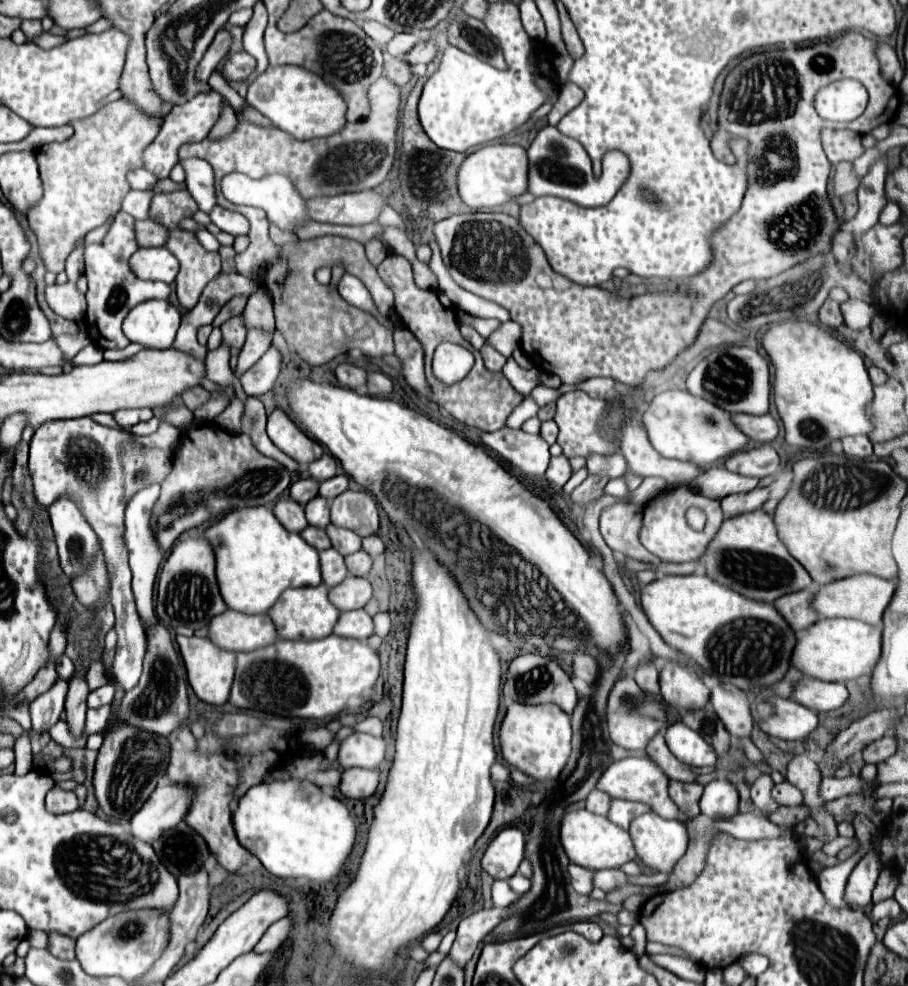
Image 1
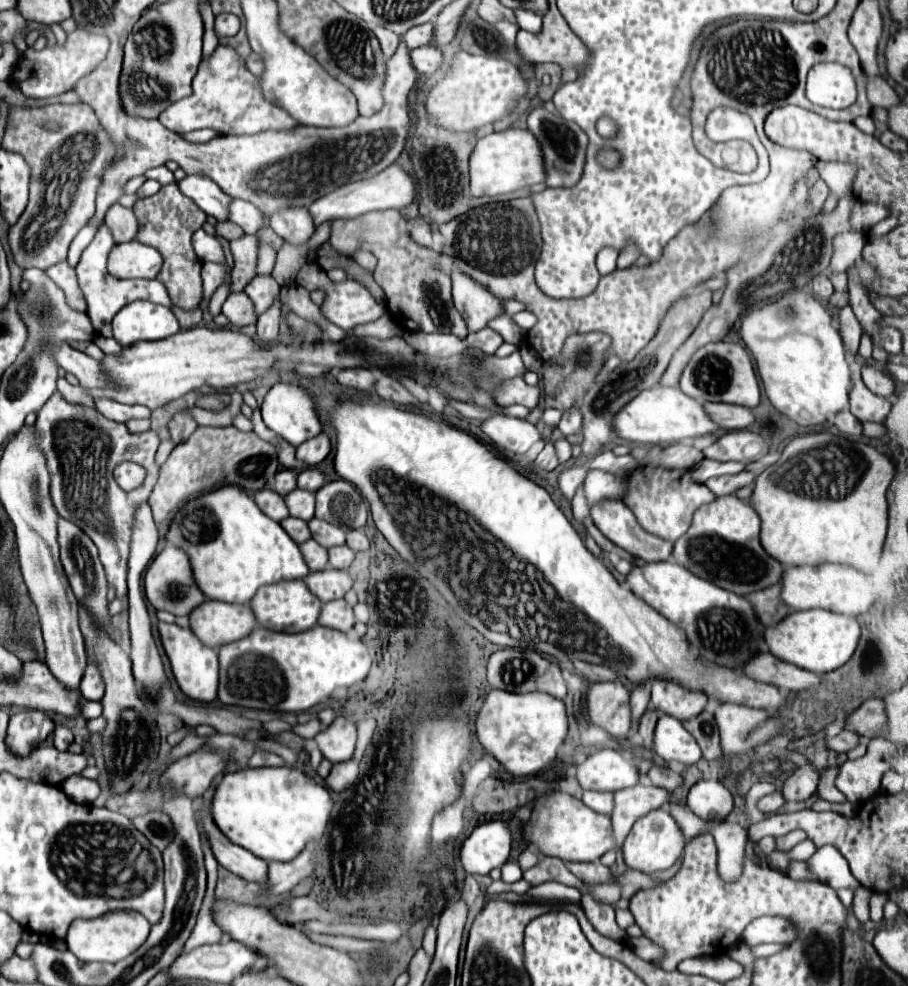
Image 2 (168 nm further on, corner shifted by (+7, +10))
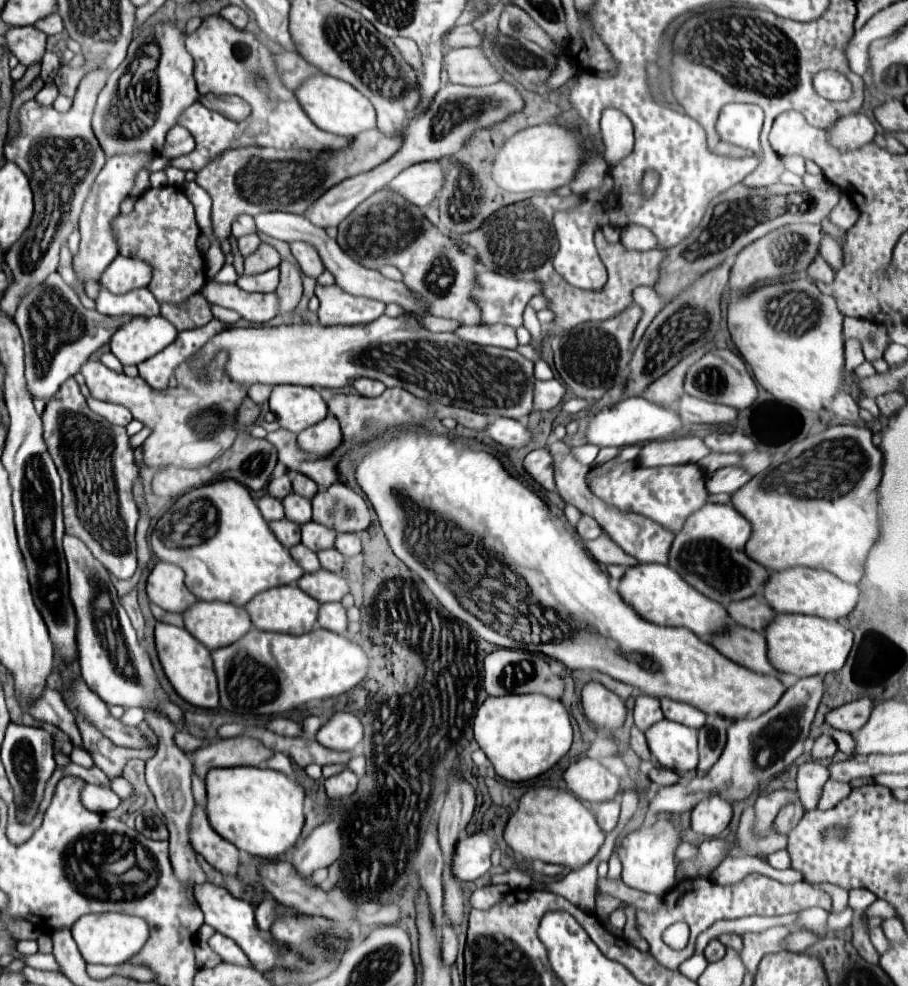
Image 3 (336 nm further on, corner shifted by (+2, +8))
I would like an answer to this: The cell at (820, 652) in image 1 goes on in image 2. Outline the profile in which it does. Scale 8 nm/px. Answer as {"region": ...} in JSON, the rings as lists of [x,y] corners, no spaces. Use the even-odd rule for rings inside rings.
{"region":[[[828,610],[790,612],[788,618],[764,630],[764,640],[776,658],[792,662],[802,670],[810,670],[814,674],[826,674],[846,664],[856,650],[858,638],[860,638],[860,626],[852,616],[834,614]]]}

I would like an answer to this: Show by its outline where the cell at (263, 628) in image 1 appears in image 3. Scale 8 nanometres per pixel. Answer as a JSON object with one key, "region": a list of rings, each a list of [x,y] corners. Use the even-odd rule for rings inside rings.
{"region":[[[199,600],[183,614],[183,620],[185,628],[209,650],[237,642],[253,628],[247,610],[227,602]]]}

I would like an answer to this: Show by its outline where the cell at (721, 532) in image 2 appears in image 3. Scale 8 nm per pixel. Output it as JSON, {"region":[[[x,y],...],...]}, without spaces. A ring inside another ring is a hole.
{"region":[[[705,504],[699,512],[693,512],[685,522],[685,528],[675,536],[669,554],[669,566],[679,572],[693,588],[705,592],[705,596],[729,604],[755,596],[769,580],[765,566],[747,556],[745,544],[751,538],[753,526],[733,504]]]}

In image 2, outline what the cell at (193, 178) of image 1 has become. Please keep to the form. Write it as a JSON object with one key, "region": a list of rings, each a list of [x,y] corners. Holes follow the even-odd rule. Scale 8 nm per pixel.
{"region":[[[186,176],[178,182],[178,188],[184,196],[192,198],[208,216],[214,216],[218,222],[228,220],[228,202],[232,198],[224,194],[210,178],[206,176]]]}

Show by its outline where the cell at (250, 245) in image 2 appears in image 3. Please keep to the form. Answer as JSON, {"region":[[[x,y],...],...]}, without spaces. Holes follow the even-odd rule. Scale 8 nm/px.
{"region":[[[259,244],[259,248],[251,254],[251,256],[245,256],[245,276],[255,276],[255,274],[261,274],[265,270],[271,270],[275,266],[279,266],[279,252],[269,246],[269,244]]]}

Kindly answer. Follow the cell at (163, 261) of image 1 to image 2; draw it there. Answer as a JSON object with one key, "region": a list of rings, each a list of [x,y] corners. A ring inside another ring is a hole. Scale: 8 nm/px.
{"region":[[[140,242],[116,244],[108,256],[108,272],[114,278],[146,278],[152,280],[162,268],[162,256],[156,248]]]}

